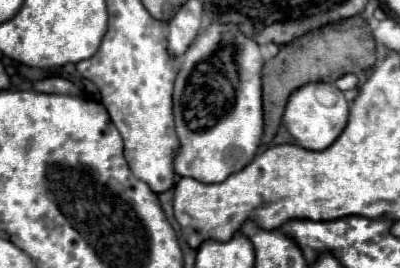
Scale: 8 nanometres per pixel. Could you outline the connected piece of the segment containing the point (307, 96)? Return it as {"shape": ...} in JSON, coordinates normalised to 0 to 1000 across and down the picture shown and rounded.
{"shape":[[[815,306],[760,313],[725,351],[705,455],[715,463],[725,507],[740,522],[745,545],[795,567],[795,560],[820,552],[865,478],[870,381],[865,381],[860,351],[835,313],[815,313]]]}

